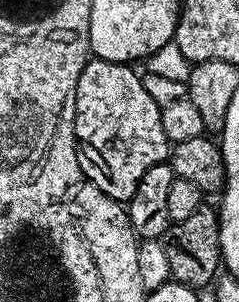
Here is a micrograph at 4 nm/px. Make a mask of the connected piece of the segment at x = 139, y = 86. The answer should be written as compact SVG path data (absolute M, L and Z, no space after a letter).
M90 59L79 75L75 99L77 158L83 175L112 201L127 203L139 179L168 158L171 143L163 135L161 106L151 99L134 66Z

